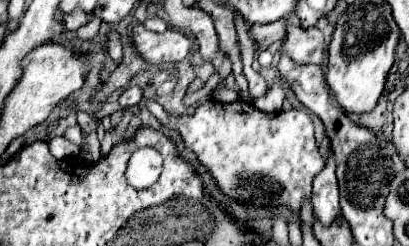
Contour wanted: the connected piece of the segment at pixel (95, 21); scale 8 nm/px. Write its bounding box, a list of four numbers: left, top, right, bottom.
[63,17,101,41]

